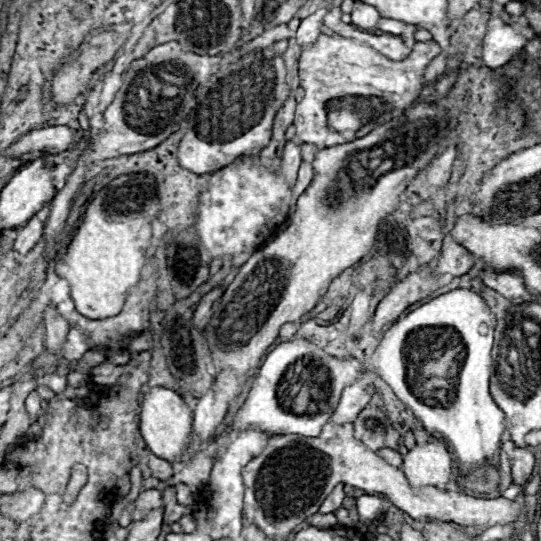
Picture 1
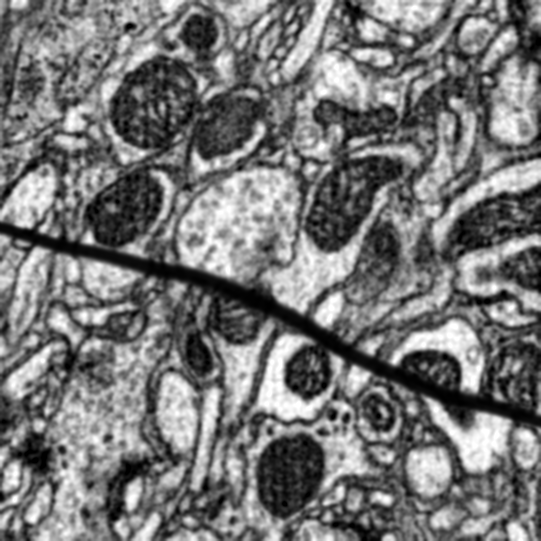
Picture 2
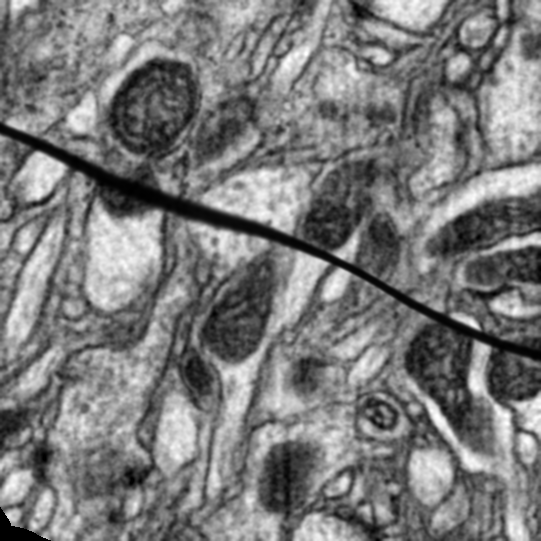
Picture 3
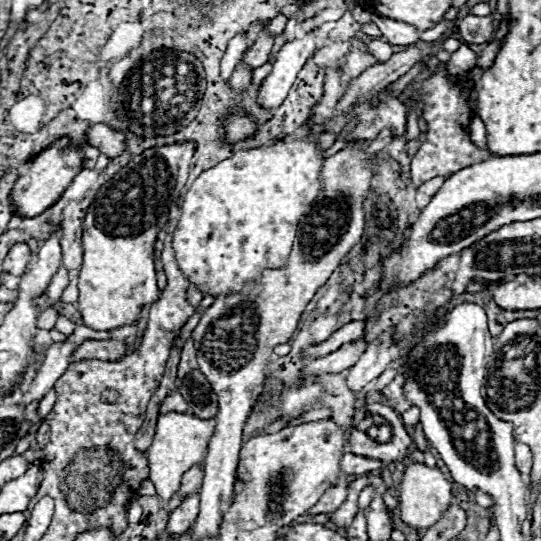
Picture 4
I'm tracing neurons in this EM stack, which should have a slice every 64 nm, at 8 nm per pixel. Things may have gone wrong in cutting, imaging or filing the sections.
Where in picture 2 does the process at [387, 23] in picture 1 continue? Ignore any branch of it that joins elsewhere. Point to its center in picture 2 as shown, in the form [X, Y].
[407, 41]

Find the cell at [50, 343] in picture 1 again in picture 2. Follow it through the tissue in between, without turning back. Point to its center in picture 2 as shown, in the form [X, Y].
[59, 319]

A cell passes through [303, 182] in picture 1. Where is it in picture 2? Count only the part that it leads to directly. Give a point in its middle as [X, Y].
[311, 169]

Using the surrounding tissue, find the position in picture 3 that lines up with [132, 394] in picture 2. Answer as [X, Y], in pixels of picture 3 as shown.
[130, 404]

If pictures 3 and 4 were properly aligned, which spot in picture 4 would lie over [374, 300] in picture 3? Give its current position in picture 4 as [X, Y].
[371, 309]

